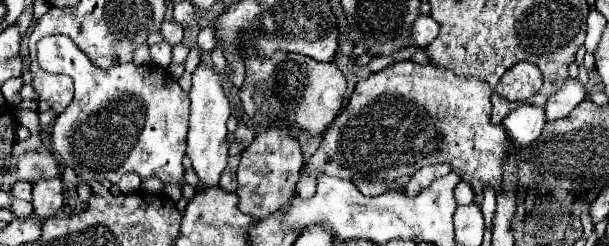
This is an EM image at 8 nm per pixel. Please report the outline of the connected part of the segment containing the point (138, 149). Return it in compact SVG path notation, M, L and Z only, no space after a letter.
M46 36L38 42L38 62L44 68L44 60L62 60L62 74L72 76L74 80L74 100L70 106L58 114L52 146L56 160L74 168L76 174L84 178L100 178L108 182L118 182L122 174L136 172L140 178L158 176L162 182L184 184L184 166L182 158L186 152L186 132L188 132L188 92L184 92L176 80L168 78L168 72L156 64L116 64L110 70L96 68L86 60L86 56L74 46L66 36Z

